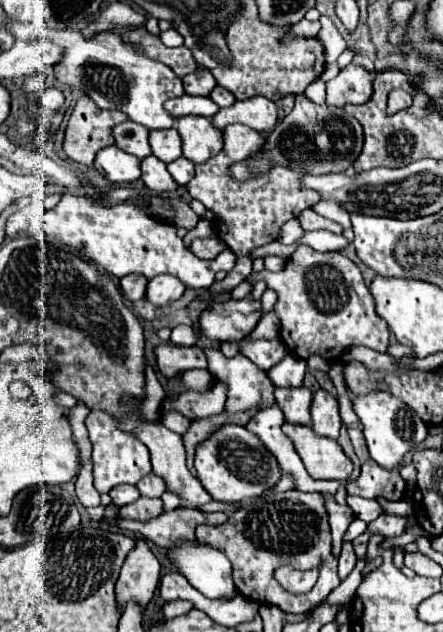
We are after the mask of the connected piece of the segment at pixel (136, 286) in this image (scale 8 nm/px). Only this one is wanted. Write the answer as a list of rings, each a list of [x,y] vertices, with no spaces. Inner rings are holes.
[[[127,274],[127,276],[123,276],[121,278],[121,292],[131,300],[131,302],[135,302],[135,300],[141,300],[143,296],[145,296],[145,292],[147,292],[147,278],[141,278],[141,274]]]

